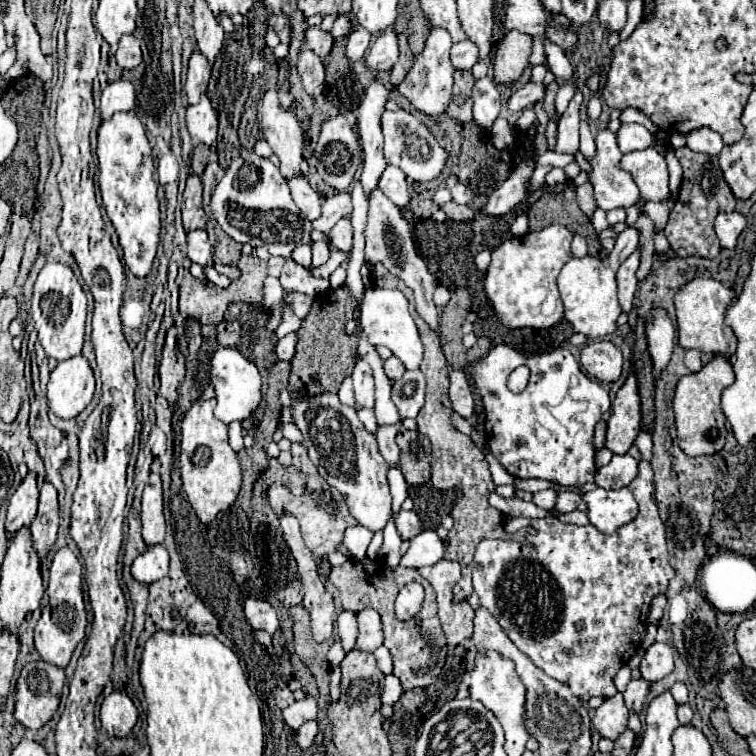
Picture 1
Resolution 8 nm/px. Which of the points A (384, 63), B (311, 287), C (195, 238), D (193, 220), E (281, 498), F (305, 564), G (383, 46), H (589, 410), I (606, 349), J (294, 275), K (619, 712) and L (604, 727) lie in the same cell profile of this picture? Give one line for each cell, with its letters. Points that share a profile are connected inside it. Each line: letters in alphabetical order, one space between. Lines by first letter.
A G
B J
C
D
E
F
H
I
K L

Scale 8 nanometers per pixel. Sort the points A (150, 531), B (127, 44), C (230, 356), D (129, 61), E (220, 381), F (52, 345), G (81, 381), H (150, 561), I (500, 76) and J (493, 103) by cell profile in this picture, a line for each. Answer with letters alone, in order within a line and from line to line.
A
B D
C E
F
G
H
I
J

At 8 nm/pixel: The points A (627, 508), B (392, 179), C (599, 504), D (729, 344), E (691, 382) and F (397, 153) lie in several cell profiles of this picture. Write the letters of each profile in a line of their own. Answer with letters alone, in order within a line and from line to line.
A C
B
D
E
F

